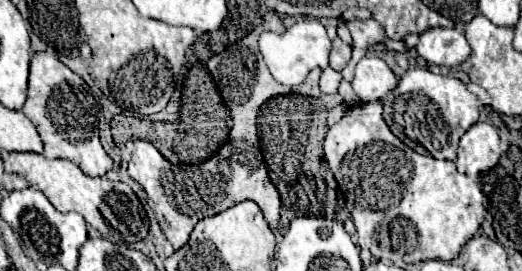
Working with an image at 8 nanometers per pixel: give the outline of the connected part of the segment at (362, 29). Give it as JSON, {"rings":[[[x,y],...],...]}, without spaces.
{"rings":[[[368,19],[368,21],[350,21],[348,23],[348,29],[350,29],[350,35],[352,35],[352,59],[350,63],[342,69],[342,77],[346,81],[352,79],[354,75],[354,67],[356,63],[368,53],[368,49],[374,45],[374,43],[380,43],[386,39],[384,35],[384,29],[374,21],[374,19]]]}

